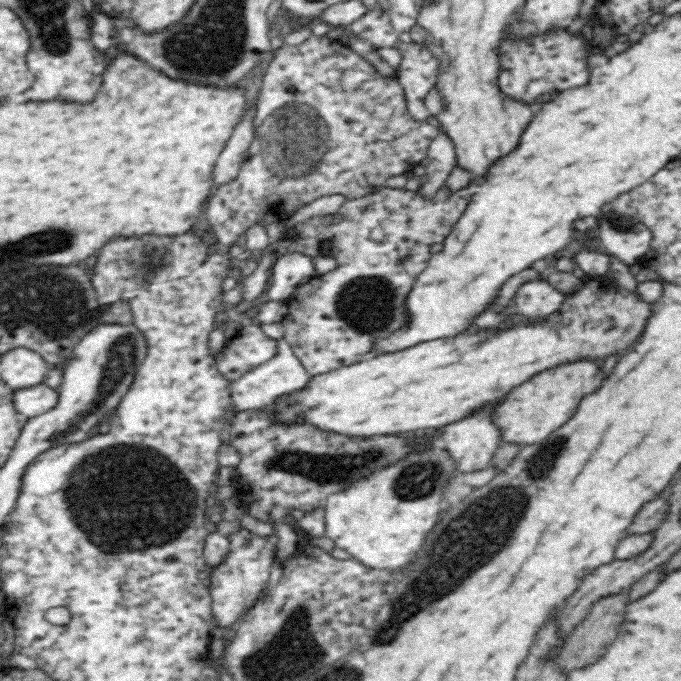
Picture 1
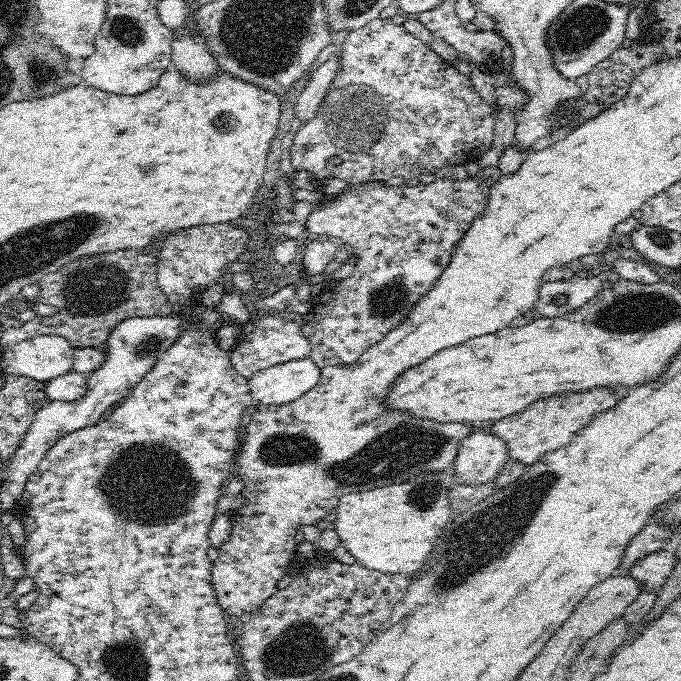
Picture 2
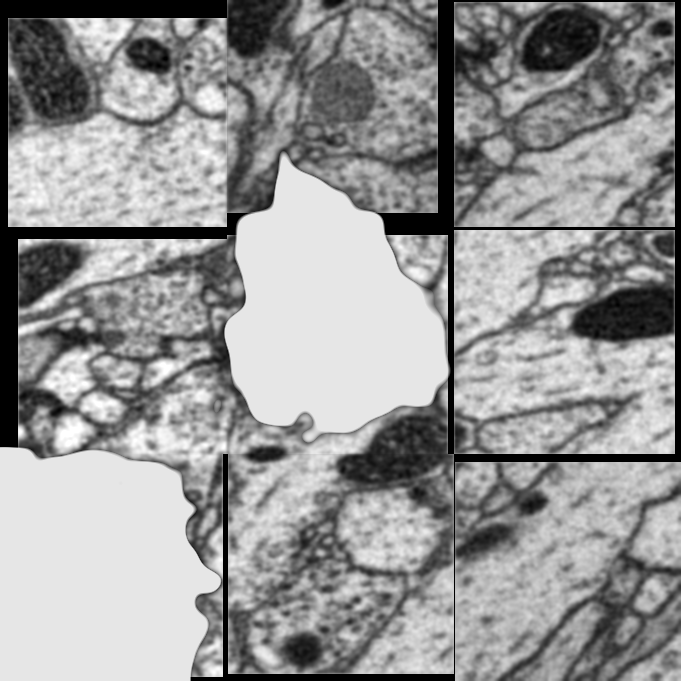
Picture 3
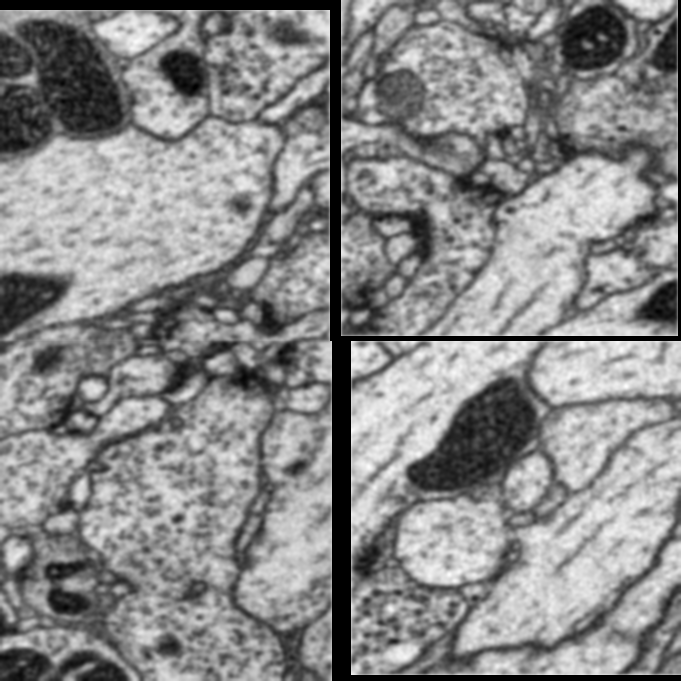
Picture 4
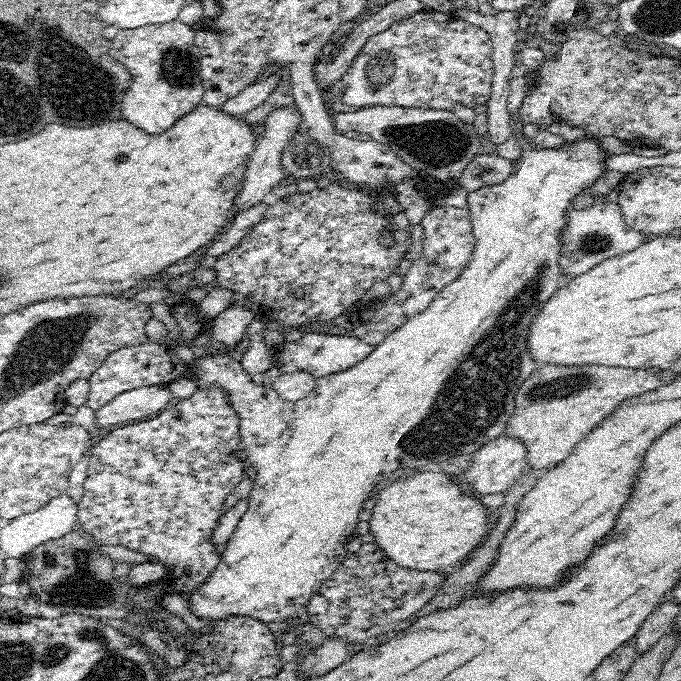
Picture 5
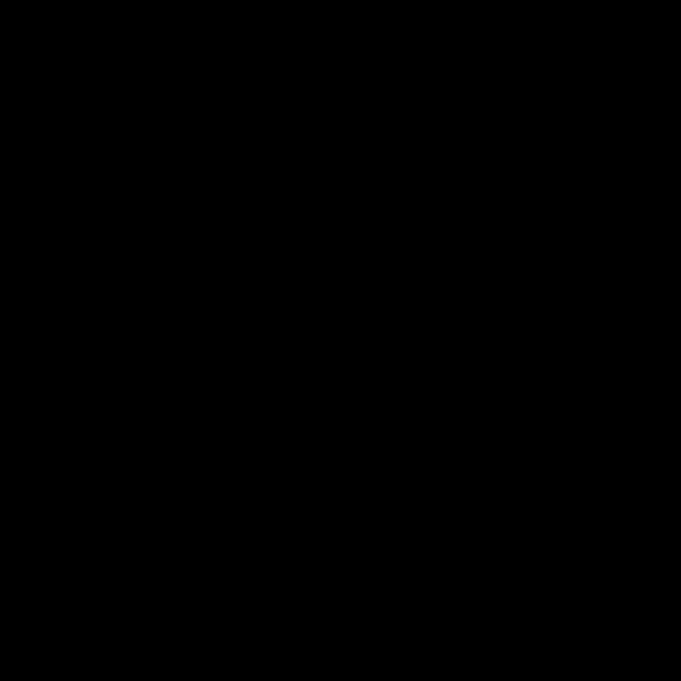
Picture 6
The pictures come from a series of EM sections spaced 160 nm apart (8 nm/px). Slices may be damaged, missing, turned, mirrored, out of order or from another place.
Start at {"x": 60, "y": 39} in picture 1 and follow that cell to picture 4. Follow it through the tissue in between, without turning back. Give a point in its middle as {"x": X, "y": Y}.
{"x": 169, "y": 83}

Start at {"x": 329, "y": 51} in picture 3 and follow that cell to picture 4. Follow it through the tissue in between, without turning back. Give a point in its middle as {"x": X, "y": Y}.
{"x": 397, "y": 19}

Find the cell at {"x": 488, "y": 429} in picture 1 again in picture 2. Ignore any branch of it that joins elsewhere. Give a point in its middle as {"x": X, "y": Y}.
{"x": 482, "y": 456}

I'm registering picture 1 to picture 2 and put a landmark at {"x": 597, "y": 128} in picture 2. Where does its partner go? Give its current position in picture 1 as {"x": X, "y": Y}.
{"x": 541, "y": 130}

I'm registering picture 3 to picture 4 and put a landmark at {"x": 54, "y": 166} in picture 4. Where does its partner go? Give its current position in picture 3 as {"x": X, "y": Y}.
{"x": 32, "y": 160}

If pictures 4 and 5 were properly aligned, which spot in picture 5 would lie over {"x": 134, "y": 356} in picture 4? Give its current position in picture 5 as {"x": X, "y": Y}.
{"x": 119, "y": 346}

